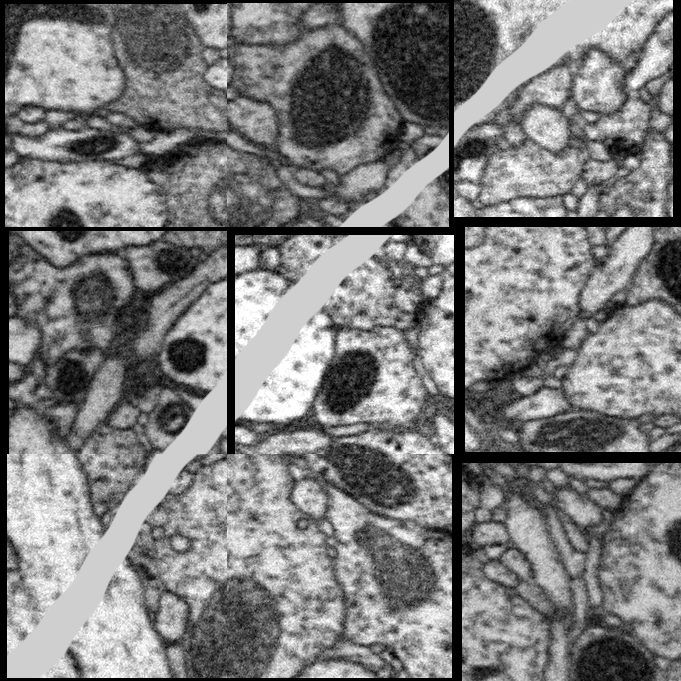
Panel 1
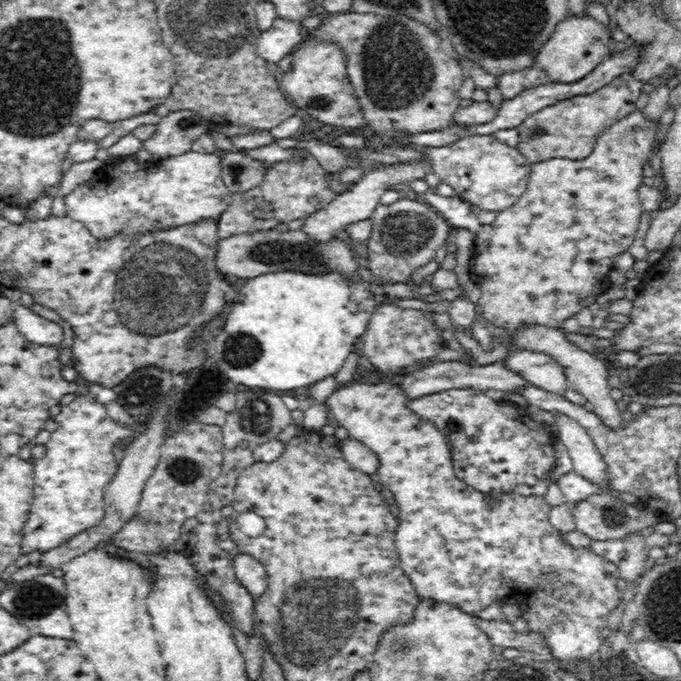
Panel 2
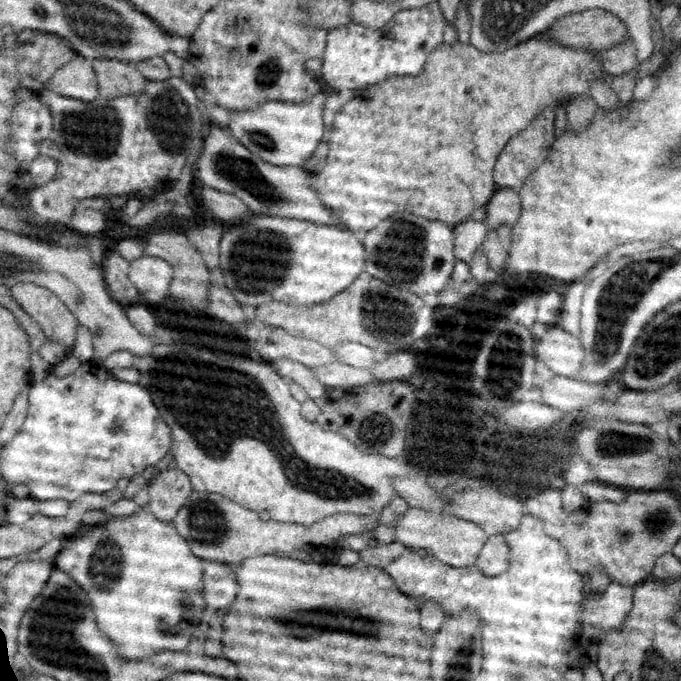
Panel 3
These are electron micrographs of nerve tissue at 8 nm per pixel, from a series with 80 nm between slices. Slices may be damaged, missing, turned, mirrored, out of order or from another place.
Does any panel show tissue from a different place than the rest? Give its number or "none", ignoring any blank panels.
3

